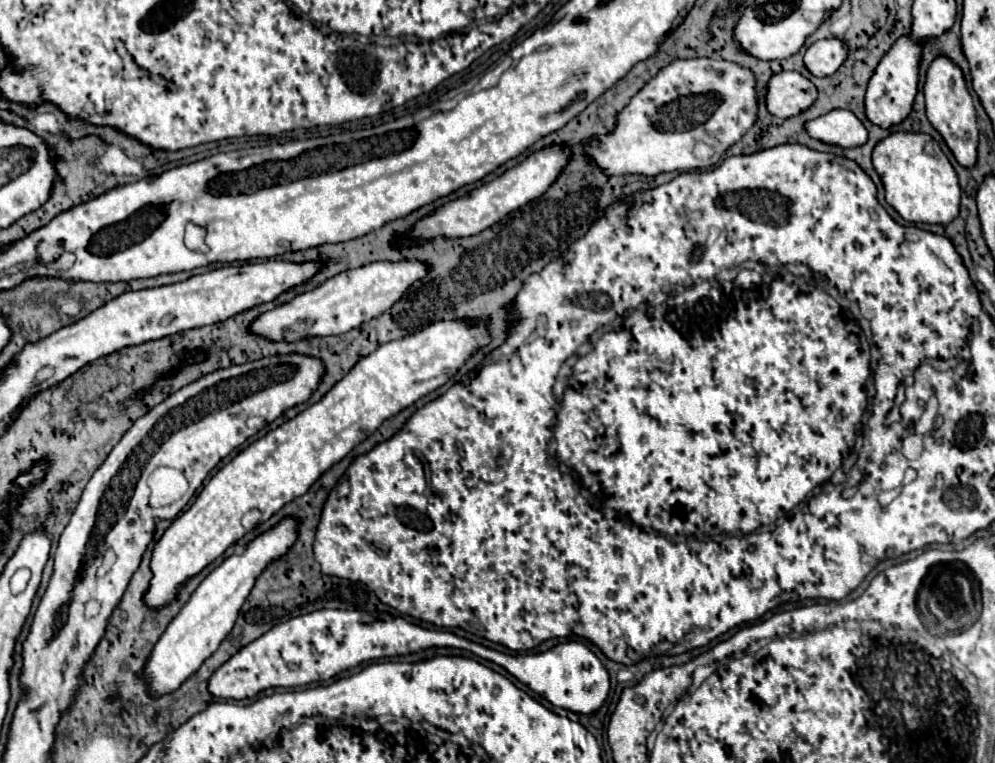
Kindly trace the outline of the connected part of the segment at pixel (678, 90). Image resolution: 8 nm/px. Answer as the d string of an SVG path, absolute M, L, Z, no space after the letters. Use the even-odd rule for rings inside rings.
M692 58L692 60L674 60L668 68L662 68L656 78L652 78L622 110L614 134L596 138L590 142L588 152L594 156L596 164L604 172L620 174L634 172L644 176L656 176L660 172L672 170L696 170L710 168L718 164L722 154L736 144L756 122L758 118L758 100L756 100L756 76L750 68L744 68L736 62L714 60L714 58Z

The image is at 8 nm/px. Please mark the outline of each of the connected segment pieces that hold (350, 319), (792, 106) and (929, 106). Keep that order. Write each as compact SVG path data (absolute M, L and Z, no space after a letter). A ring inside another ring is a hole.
M400 260L400 262L374 262L356 270L346 270L322 286L298 294L292 302L274 308L262 314L254 324L252 330L256 334L266 336L268 340L300 340L308 336L330 336L330 334L344 334L362 322L368 322L388 308L392 308L408 288L422 280L430 272L430 266L422 260Z
M780 72L768 82L766 108L778 118L792 118L808 110L818 98L818 88L800 72Z
M938 56L926 76L924 84L924 96L926 96L926 116L930 124L940 132L948 148L952 150L954 158L958 164L964 168L974 168L976 166L976 148L978 148L978 124L976 124L976 112L972 104L972 96L966 88L962 70L952 64L948 58Z

